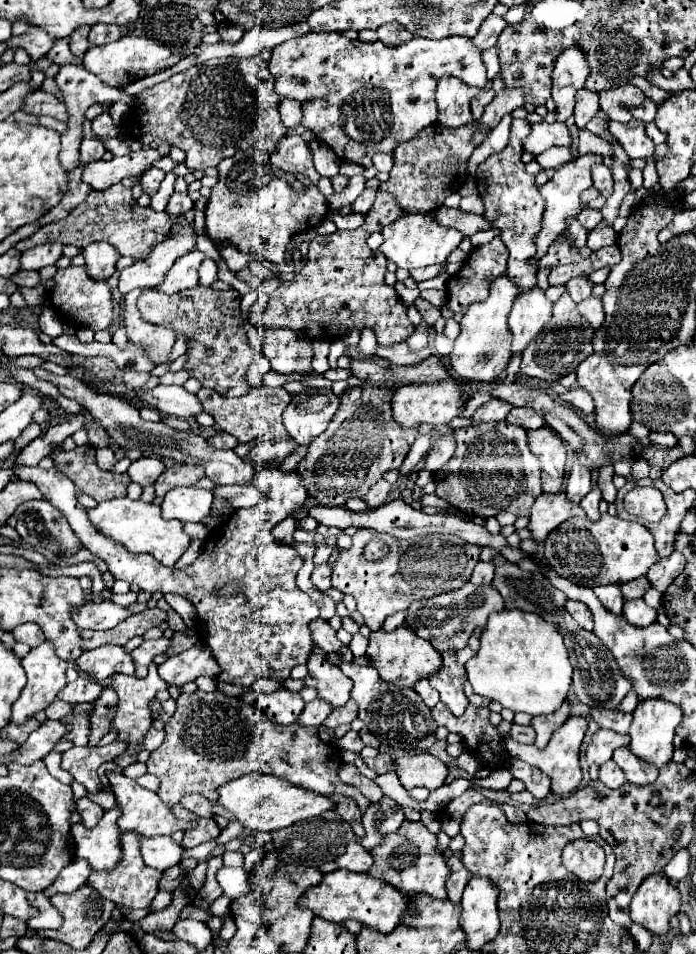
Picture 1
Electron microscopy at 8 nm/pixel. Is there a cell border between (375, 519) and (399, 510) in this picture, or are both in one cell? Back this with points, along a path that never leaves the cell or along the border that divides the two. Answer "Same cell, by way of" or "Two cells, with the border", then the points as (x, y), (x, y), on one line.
Same cell, by way of (387, 515)

